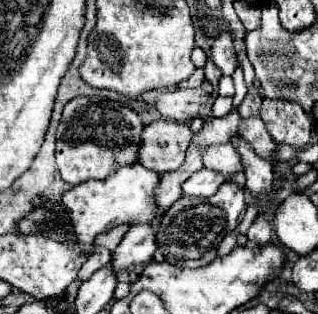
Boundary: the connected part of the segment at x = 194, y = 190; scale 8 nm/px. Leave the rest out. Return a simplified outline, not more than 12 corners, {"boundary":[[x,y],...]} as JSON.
{"boundary":[[211,169],[193,173],[185,185],[185,197],[213,195],[225,177]]}

